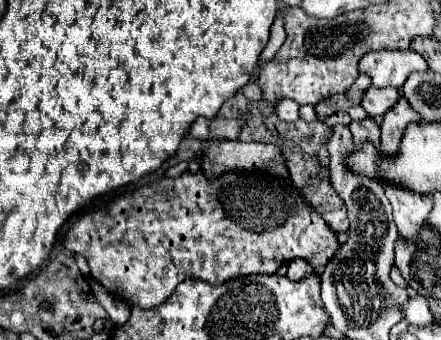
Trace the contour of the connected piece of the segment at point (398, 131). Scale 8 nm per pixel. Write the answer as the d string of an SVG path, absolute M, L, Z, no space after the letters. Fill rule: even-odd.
M402 97L400 103L396 103L396 107L392 107L392 111L388 111L384 115L384 121L380 125L382 131L382 155L386 157L394 157L398 153L398 145L402 141L404 129L410 123L420 123L420 115L416 115L416 111L412 111L410 103Z

